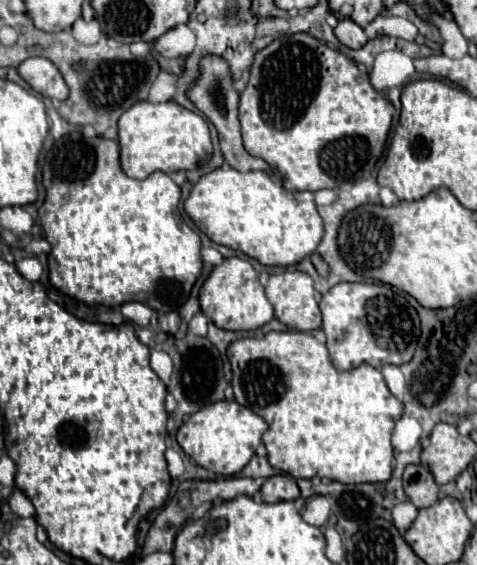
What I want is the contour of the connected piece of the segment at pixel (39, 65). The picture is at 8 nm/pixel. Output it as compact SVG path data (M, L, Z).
M30 57L18 67L20 77L42 97L66 101L68 99L68 85L58 71L58 67L44 57Z

